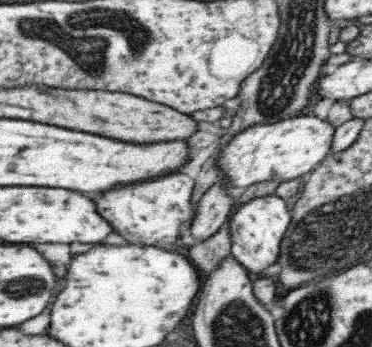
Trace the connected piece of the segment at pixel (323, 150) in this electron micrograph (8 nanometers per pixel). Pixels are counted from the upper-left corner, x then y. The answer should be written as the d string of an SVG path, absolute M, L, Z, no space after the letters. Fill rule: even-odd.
M298 114L292 118L280 120L280 122L273 122L272 124L255 124L250 128L245 128L227 142L217 158L215 158L215 165L219 172L219 178L224 177L227 180L227 186L250 186L258 182L266 182L266 180L275 180L279 178L279 182L292 180L310 172L322 159L325 158L331 148L331 142L334 132L334 127L328 124L325 120L320 120L313 116Z

